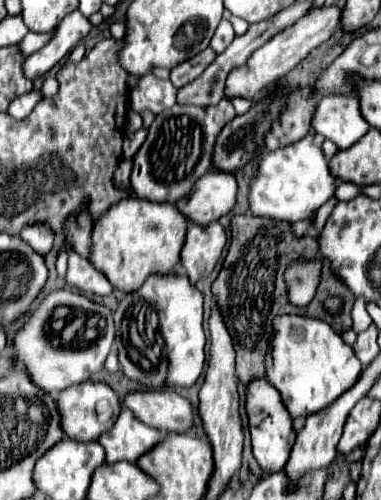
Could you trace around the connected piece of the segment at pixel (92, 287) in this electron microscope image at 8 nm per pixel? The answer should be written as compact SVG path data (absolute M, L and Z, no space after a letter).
M69 252L69 270L65 280L79 292L97 294L97 296L109 296L113 292L113 286L109 284L109 280L77 252Z

